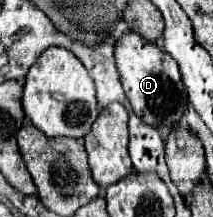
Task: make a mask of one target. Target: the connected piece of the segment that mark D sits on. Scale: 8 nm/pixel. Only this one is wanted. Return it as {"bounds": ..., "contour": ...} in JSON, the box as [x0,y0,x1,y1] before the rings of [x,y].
{"bounds":[115,31,187,131],"contour":[[[127,31],[115,41],[115,65],[125,95],[137,117],[157,129],[169,131],[181,119],[183,107],[187,105],[187,93],[181,81],[177,61],[155,43],[143,39],[133,31]]]}

